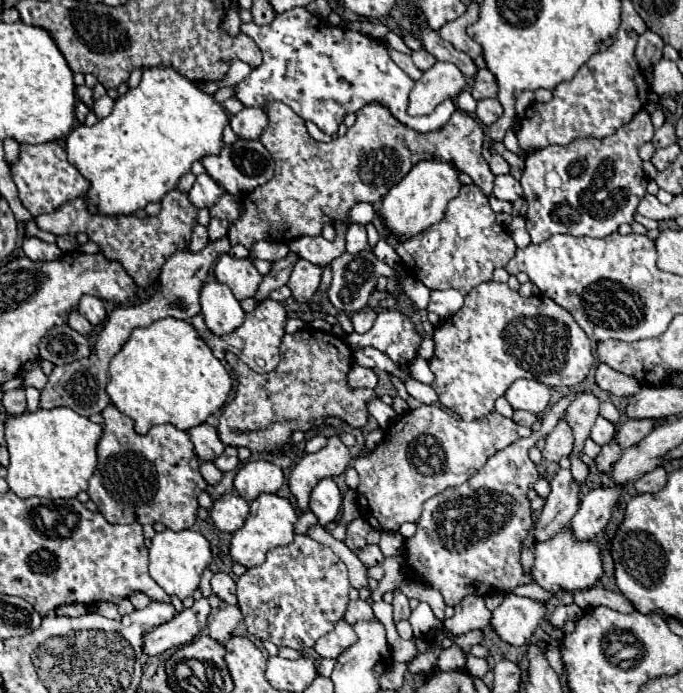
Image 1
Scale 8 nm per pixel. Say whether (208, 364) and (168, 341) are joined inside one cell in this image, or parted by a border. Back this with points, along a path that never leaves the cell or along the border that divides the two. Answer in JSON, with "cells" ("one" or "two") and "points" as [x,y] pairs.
{"cells":"one","points":[[185,349]]}

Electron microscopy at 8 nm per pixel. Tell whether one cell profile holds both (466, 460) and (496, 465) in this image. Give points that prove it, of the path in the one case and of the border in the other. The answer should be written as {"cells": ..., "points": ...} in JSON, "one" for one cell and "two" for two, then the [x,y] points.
{"cells":"two","points":[[457,486],[461,486],[473,474],[481,470],[491,456],[494,456],[499,450],[503,450],[503,448],[507,448],[509,444],[513,443]]}

